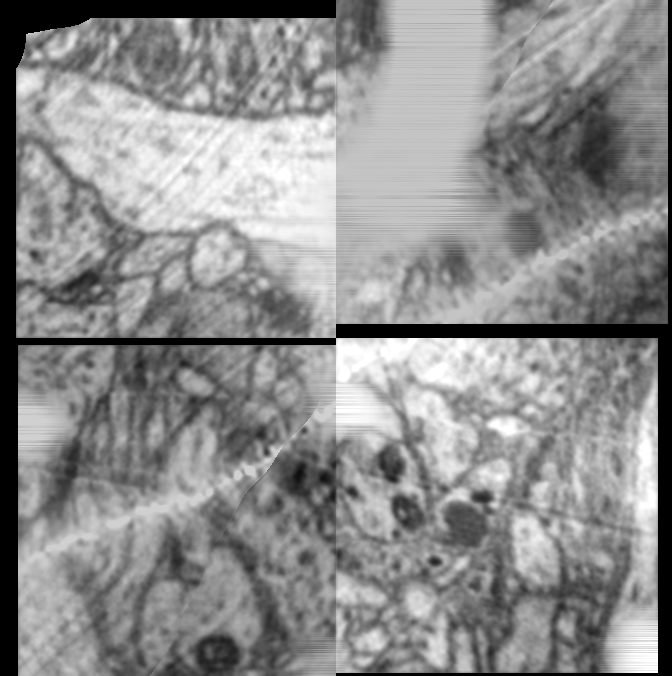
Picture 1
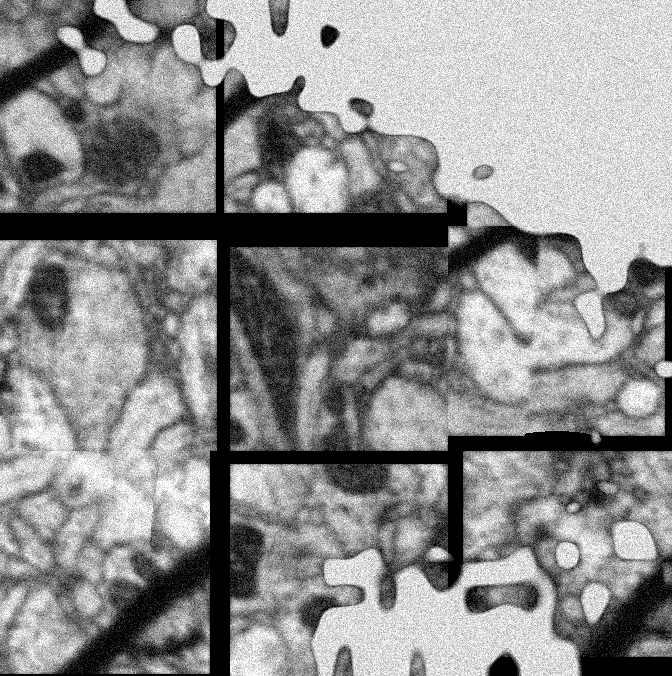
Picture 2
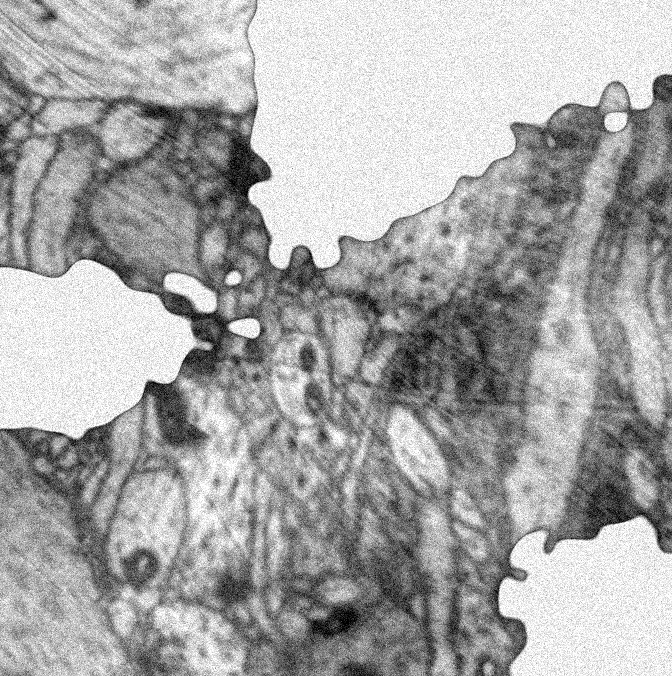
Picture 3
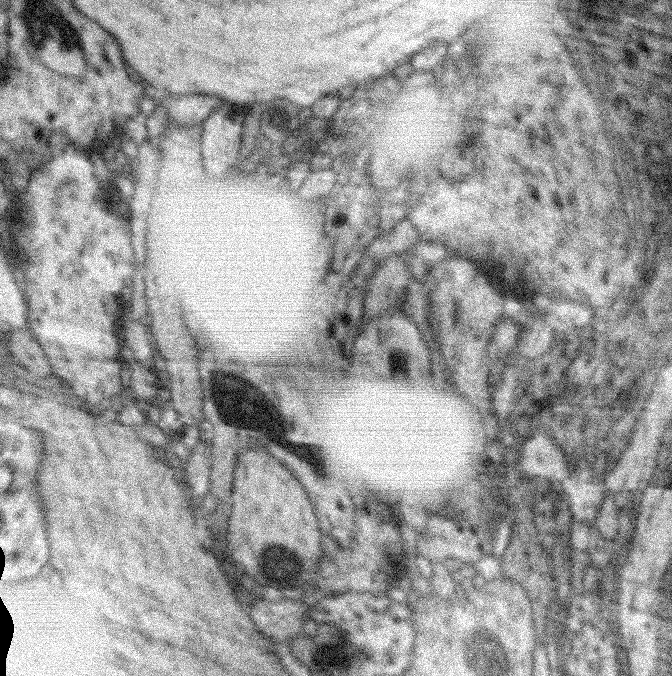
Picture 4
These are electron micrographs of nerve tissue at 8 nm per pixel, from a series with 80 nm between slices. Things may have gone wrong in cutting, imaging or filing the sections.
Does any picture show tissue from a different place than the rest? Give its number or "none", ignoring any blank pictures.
2

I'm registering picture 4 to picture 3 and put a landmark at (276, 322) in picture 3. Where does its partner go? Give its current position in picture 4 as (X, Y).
(350, 309)

